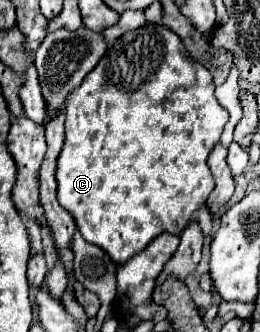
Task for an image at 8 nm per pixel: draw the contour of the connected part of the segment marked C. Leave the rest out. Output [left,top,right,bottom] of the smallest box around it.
[55,24,227,264]

